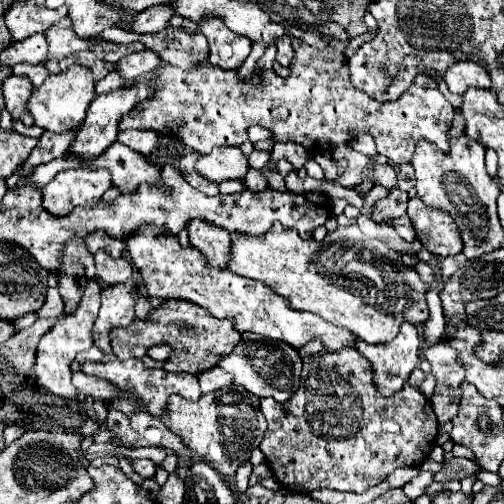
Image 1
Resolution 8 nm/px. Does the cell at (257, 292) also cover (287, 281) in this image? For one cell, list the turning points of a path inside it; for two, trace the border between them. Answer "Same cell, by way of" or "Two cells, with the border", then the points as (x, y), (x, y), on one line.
Two cells, with the border (237, 274), (264, 282), (266, 286), (269, 286), (269, 289), (273, 290), (273, 293), (285, 298), (285, 301), (289, 302), (292, 309)

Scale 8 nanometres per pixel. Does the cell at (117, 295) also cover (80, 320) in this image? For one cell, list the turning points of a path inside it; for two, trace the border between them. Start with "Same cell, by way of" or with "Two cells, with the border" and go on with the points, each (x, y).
Two cells, with the border (93, 344), (92, 330), (94, 322), (96, 321), (96, 318), (99, 314), (99, 309), (101, 306), (101, 291), (103, 290), (103, 286)

